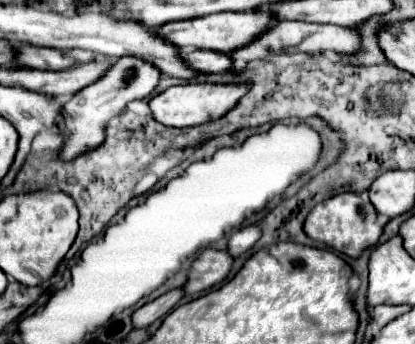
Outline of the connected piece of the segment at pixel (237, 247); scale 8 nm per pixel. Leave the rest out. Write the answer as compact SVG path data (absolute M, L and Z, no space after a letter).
M258 226L240 228L240 230L236 230L236 232L230 234L228 244L226 244L226 252L228 252L232 258L238 258L238 256L244 254L248 248L252 248L258 238L260 238L260 228L258 228Z

